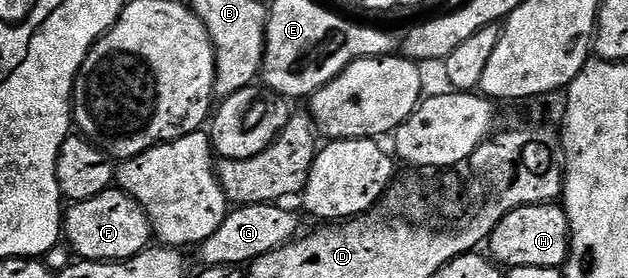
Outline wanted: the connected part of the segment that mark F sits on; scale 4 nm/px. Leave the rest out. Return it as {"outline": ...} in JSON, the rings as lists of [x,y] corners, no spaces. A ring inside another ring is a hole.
{"outline":[[[111,188],[92,200],[73,203],[64,214],[64,238],[79,259],[88,262],[127,262],[152,242],[150,221],[144,208],[120,189]]]}

